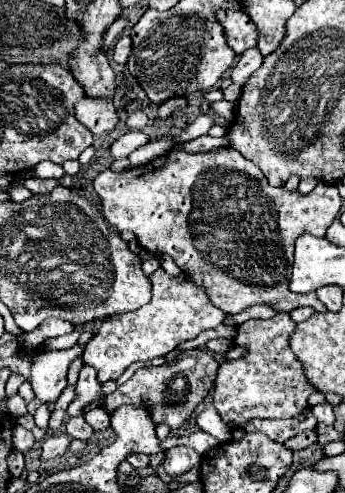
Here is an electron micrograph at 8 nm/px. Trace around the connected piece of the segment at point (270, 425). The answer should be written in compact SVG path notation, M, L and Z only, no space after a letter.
M303 412L301 416L287 418L287 420L249 420L251 424L245 426L245 432L263 432L275 442L285 442L303 430L313 430L317 420L311 412Z

